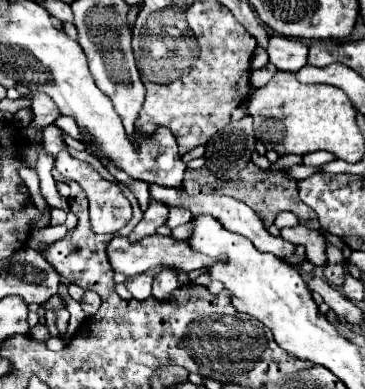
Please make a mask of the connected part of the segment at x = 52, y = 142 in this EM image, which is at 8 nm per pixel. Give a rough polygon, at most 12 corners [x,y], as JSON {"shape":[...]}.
{"shape":[[54,124],[42,132],[42,148],[56,156],[62,148],[60,130]]}

